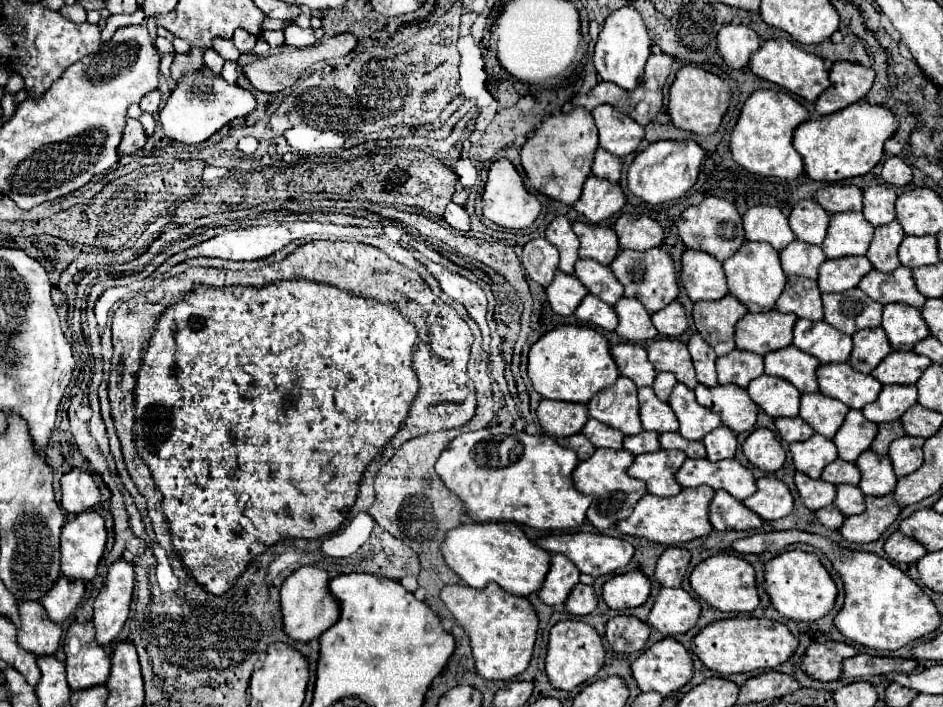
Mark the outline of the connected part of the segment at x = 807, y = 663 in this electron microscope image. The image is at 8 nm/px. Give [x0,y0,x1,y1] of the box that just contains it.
[802,642,858,682]

